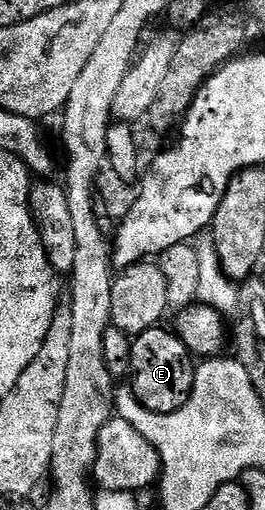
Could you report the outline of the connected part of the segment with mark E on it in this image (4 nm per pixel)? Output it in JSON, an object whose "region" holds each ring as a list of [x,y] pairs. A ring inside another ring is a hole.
{"region":[[[155,327],[137,334],[130,346],[130,368],[128,370],[129,388],[134,397],[145,409],[153,413],[175,413],[184,403],[188,403],[190,392],[194,386],[195,366],[192,362],[192,355],[184,347],[184,343],[178,338],[177,332],[166,330],[166,327]]]}

